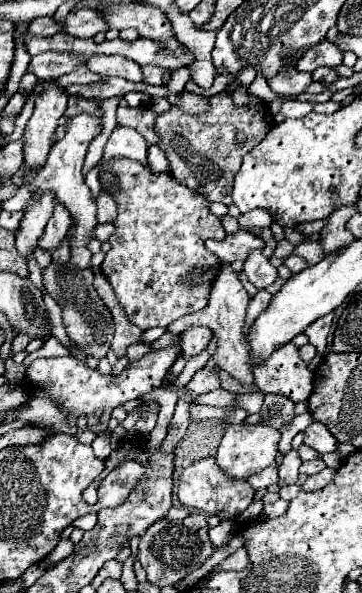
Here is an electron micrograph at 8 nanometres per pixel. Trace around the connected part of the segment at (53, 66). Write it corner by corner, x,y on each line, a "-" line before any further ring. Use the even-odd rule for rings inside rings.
44,52
38,56
32,56
30,64
28,64
28,72
32,72
38,80
46,80
46,78
60,78
64,74
68,74
70,70
74,70
76,66
80,66
88,62
86,56
74,56
74,54
60,54
60,52

